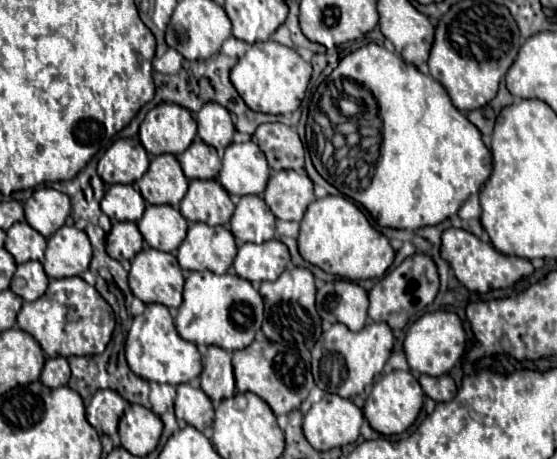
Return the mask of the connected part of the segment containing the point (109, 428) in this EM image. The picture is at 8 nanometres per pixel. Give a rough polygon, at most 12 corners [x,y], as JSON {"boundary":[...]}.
{"boundary":[[98,390],[86,408],[97,432],[116,434],[124,398]]}

